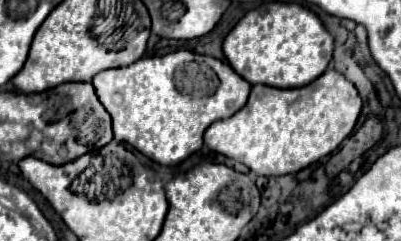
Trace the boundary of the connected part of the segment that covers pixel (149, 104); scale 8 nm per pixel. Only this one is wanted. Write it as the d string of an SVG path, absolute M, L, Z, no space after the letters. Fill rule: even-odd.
M177 51L163 57L141 57L123 69L107 69L99 73L91 83L99 101L113 119L115 141L129 143L159 165L177 165L199 151L205 129L213 121L237 113L247 103L251 91L251 85L227 63L191 51ZM189 61L195 61L201 67L215 67L213 81L209 81L207 89L201 89L201 95L185 95L175 85L175 69Z

